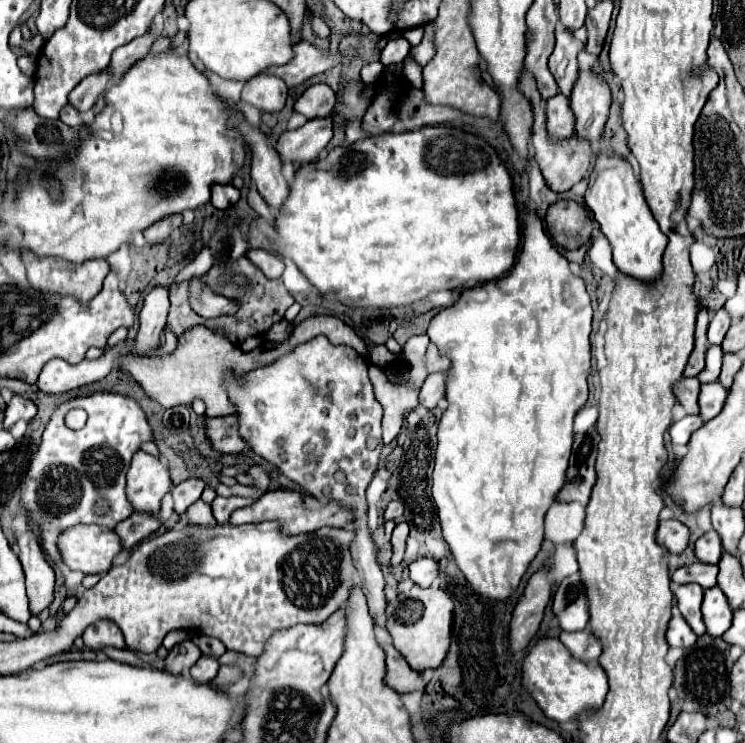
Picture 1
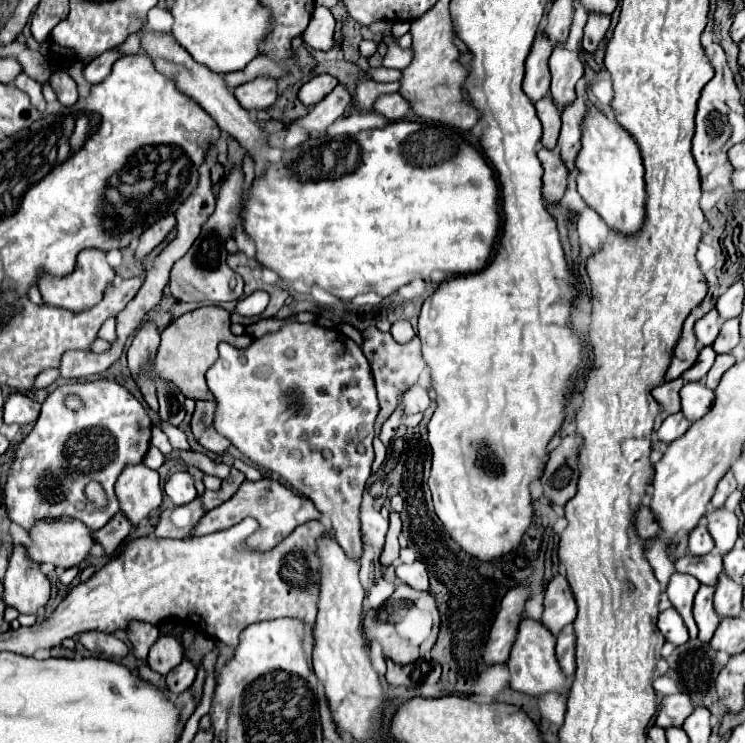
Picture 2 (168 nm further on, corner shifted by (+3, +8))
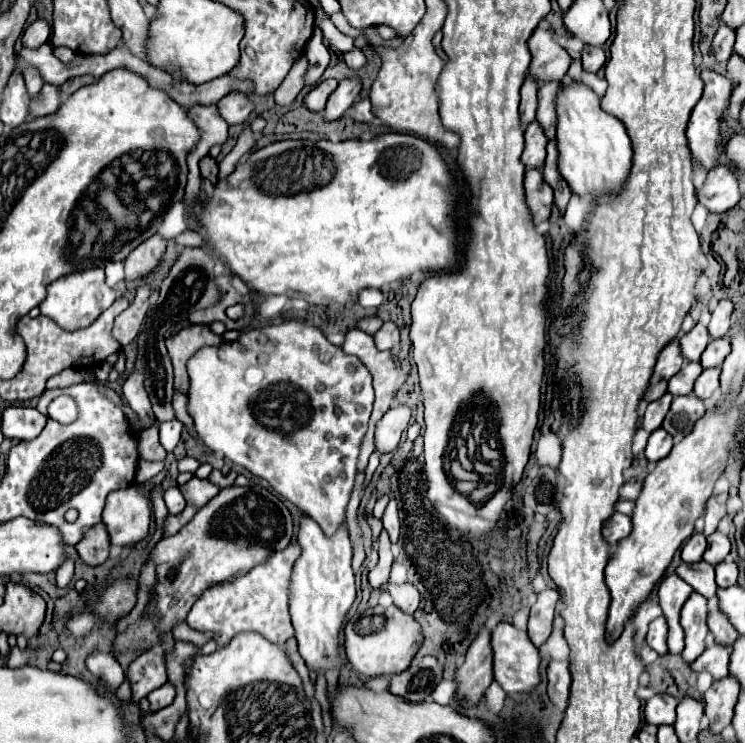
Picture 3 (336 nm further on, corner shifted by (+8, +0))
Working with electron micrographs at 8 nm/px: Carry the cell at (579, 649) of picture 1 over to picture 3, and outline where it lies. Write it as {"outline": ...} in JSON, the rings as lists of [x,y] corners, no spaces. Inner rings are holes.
{"outline":[[[552,660],[548,666],[548,696],[558,710],[564,710],[568,704],[570,690],[570,670],[568,662]]]}

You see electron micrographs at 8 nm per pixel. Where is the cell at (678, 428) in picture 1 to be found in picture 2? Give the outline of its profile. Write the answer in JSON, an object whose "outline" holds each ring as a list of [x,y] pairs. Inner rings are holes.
{"outline":[[[683,412],[671,414],[671,416],[667,416],[667,418],[663,420],[661,428],[657,430],[659,440],[663,440],[663,442],[669,444],[669,442],[673,442],[675,438],[683,436],[683,434],[689,430],[689,426],[691,426],[691,422],[683,416]]]}

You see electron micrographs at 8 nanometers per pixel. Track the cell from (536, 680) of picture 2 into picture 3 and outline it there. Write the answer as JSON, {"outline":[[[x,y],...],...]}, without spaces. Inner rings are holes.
{"outline":[[[500,622],[494,630],[492,630],[492,652],[494,652],[494,680],[502,686],[502,690],[506,694],[510,692],[530,692],[532,688],[536,688],[536,684],[540,682],[540,674],[538,674],[538,666],[540,666],[540,656],[538,656],[538,648],[528,640],[528,634],[514,628],[508,622]]]}

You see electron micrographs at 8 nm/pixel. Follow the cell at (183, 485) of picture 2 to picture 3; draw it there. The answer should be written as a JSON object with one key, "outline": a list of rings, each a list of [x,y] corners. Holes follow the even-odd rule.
{"outline":[[[168,488],[164,492],[164,500],[166,500],[166,506],[168,506],[168,512],[170,514],[180,514],[186,508],[186,500],[180,494],[178,488]]]}

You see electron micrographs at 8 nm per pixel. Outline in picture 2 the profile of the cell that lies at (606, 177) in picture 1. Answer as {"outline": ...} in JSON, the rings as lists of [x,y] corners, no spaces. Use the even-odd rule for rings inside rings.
{"outline":[[[589,110],[587,118],[583,120],[581,150],[575,166],[579,170],[577,190],[585,204],[591,206],[611,230],[625,236],[637,234],[645,222],[647,192],[641,154],[629,132],[623,130],[617,122],[607,120],[601,112]]]}

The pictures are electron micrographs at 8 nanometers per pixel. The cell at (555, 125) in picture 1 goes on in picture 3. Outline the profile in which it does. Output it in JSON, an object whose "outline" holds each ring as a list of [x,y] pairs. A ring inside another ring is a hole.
{"outline":[[[532,122],[526,126],[524,130],[524,152],[522,152],[522,164],[526,166],[526,170],[530,168],[542,168],[544,164],[544,156],[546,156],[546,136],[540,128],[538,122]]]}

